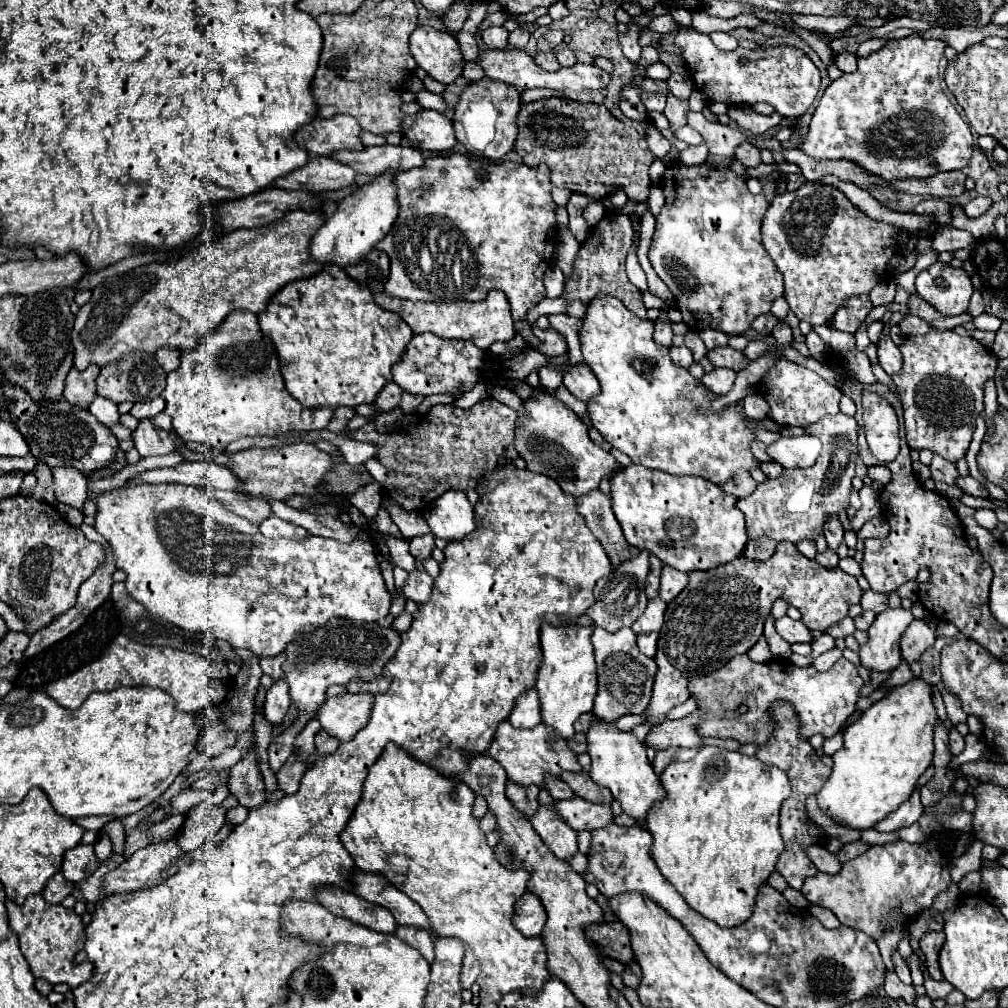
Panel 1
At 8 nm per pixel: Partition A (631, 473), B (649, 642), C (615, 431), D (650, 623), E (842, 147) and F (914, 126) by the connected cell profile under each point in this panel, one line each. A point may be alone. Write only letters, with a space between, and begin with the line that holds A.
A
B
C
D
E F

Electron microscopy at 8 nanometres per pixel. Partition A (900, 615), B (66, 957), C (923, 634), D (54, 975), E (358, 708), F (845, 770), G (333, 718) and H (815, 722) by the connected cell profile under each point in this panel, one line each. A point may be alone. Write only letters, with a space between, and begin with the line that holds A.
A
B D
C
E G
F
H

